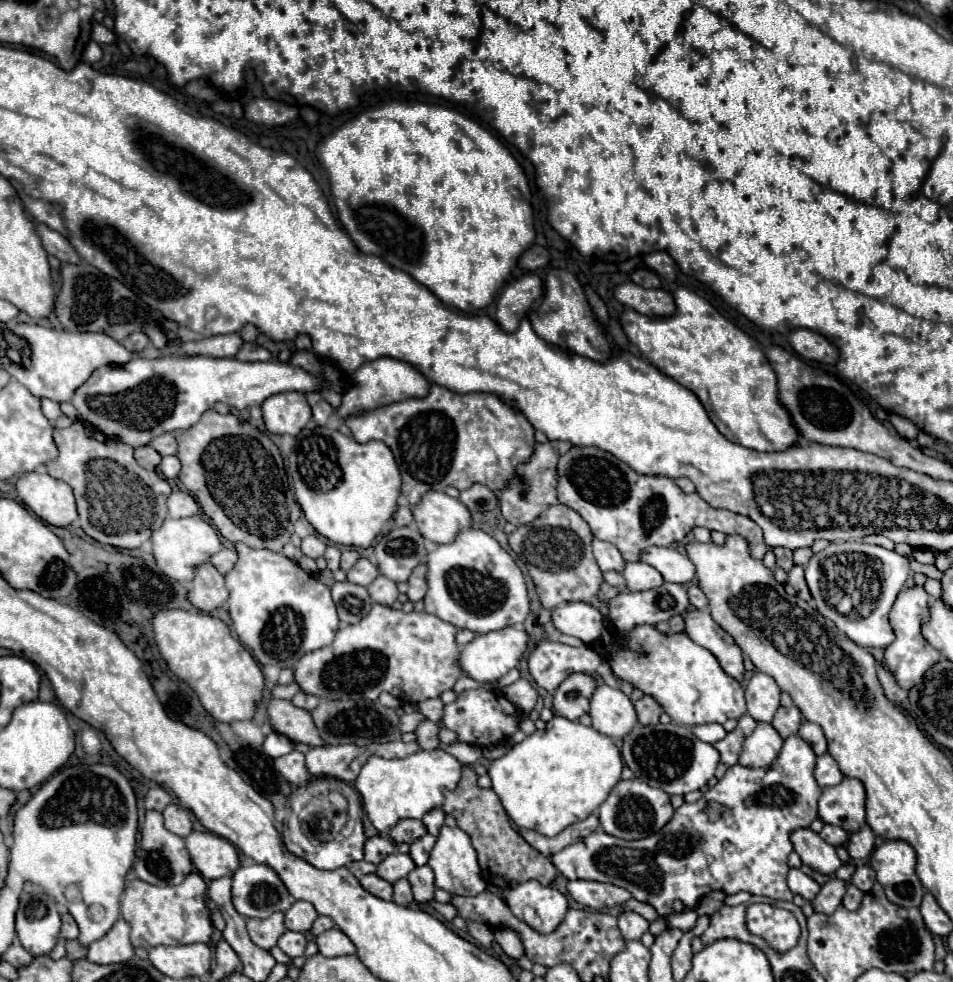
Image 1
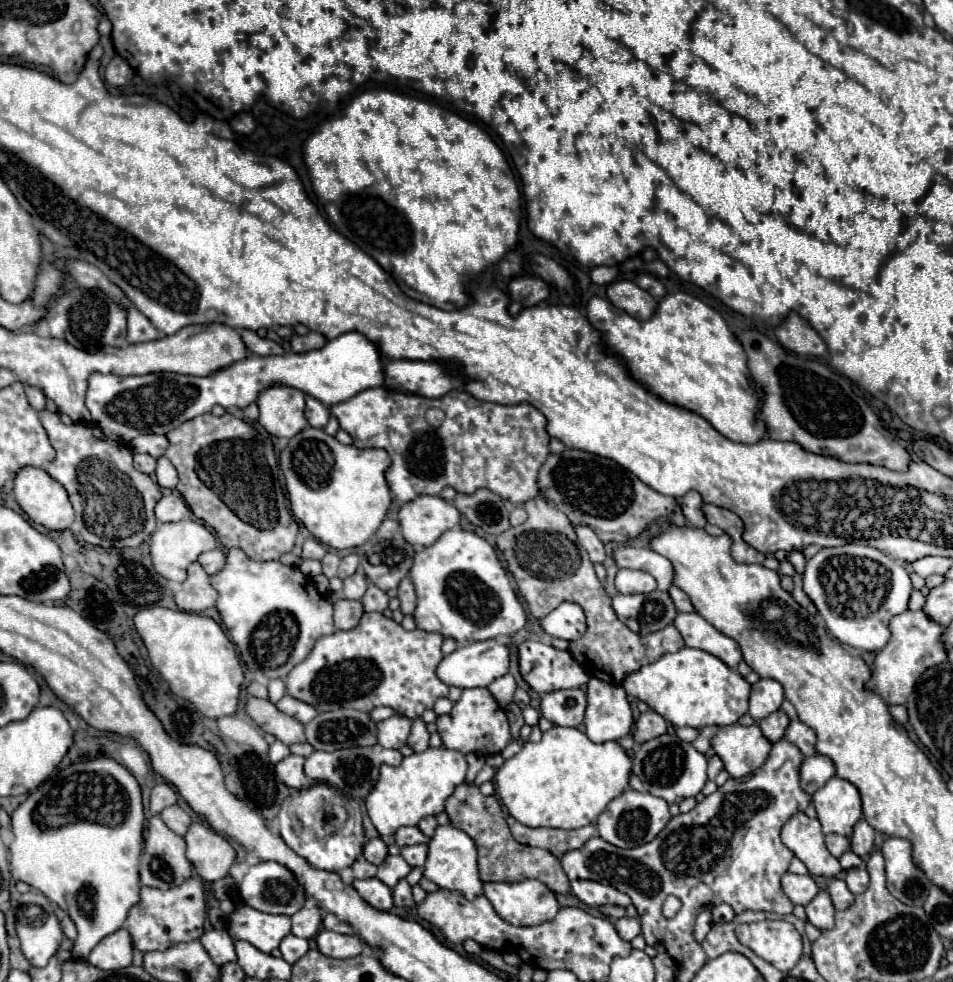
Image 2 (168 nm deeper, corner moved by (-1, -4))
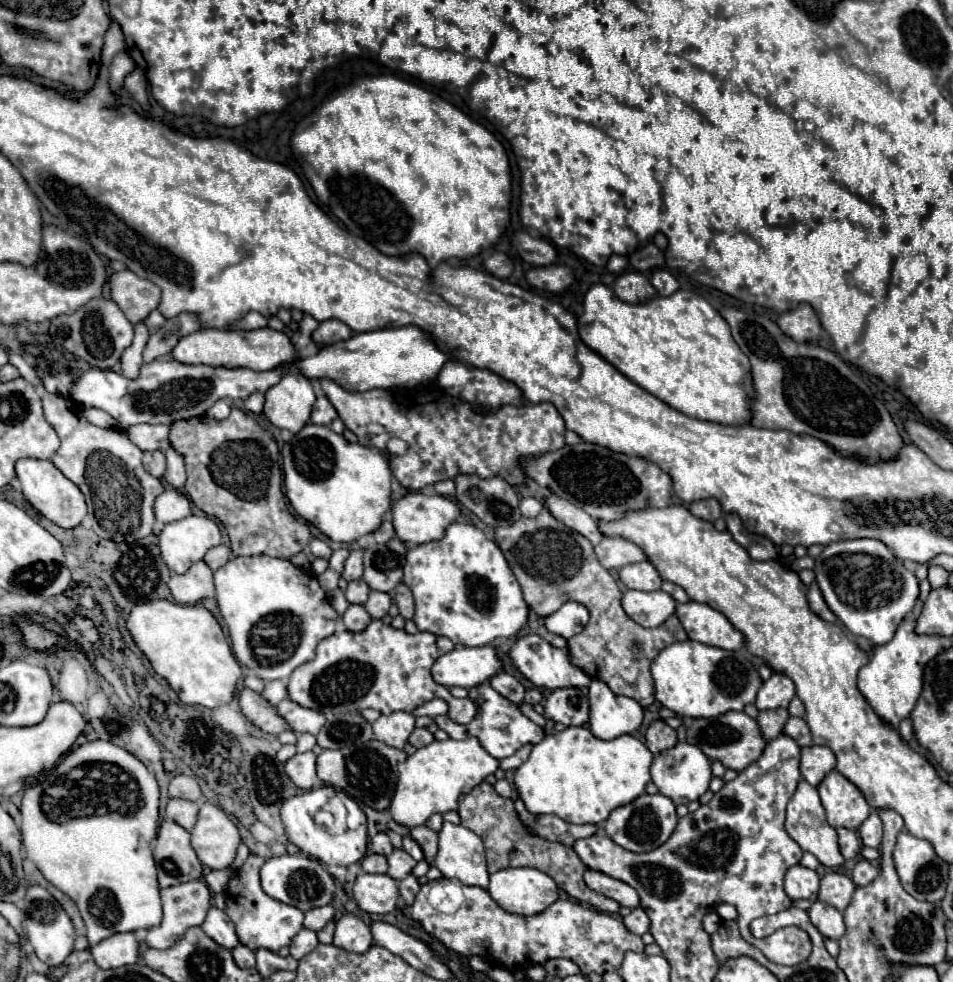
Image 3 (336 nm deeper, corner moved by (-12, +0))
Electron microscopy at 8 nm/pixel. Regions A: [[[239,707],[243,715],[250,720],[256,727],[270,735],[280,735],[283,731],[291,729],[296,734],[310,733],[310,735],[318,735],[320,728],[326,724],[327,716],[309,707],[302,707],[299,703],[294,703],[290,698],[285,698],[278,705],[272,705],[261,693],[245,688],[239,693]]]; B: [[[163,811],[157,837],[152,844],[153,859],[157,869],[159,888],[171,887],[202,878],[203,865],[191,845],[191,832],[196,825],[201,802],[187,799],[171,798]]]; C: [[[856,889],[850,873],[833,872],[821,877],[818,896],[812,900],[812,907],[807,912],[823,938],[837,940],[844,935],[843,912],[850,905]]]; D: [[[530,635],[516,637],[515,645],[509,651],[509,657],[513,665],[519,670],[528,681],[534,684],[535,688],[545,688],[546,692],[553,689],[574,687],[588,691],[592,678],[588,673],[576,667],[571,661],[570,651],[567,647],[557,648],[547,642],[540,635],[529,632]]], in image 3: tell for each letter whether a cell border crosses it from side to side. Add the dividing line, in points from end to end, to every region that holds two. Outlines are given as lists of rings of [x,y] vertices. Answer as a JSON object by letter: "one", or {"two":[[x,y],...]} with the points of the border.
{"A":{"two":[[275,705],[277,712],[291,728]]},"B":{"two":[[165,816],[178,823],[190,832]]},"C":{"two":[[816,899],[828,902],[842,912]]},"D":"one"}

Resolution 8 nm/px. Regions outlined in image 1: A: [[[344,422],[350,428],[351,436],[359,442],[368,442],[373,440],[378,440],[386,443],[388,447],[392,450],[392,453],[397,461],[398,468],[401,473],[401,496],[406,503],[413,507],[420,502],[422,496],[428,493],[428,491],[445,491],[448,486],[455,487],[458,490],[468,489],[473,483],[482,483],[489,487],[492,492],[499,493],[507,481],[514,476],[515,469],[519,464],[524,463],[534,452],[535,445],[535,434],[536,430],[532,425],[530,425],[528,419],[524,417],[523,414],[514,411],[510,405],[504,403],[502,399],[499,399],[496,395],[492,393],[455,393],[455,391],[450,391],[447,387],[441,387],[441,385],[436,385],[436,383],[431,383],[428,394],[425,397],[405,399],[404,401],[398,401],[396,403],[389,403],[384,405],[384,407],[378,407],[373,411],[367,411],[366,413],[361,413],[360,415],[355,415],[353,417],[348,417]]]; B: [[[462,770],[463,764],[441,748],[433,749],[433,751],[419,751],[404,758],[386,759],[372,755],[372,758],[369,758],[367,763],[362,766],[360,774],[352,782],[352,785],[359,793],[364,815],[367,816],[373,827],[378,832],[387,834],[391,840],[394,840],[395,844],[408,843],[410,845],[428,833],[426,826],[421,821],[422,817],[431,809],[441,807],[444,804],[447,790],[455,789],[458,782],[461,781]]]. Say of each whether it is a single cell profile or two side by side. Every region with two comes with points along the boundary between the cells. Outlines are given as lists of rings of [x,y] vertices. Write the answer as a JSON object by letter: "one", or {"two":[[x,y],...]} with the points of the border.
{"A":"one","B":{"two":[[420,820],[409,817],[401,818],[387,834]]}}

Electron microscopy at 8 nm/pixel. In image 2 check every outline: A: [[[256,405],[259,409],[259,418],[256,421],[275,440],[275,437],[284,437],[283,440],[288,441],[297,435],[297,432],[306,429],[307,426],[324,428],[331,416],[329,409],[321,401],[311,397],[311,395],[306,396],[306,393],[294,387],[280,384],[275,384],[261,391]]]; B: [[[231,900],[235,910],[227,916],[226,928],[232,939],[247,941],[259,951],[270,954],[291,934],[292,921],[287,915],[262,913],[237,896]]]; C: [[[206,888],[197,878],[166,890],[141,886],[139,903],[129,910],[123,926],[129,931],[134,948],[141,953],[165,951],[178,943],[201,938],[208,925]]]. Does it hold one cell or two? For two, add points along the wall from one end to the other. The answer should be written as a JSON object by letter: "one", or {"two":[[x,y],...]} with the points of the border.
{"A":{"two":[[306,396],[304,417],[308,425]]},"B":"one","C":"one"}

